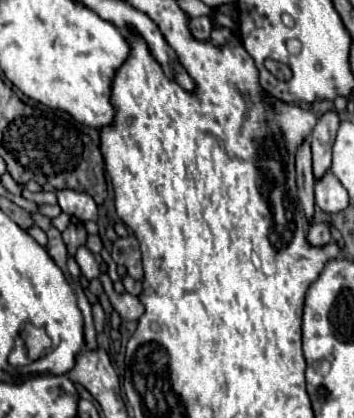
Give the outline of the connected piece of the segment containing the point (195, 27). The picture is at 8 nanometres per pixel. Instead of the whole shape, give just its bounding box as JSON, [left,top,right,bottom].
[189,17,213,43]

